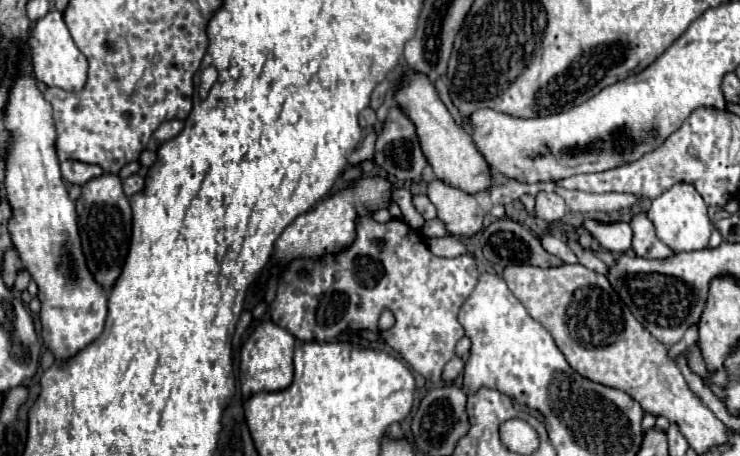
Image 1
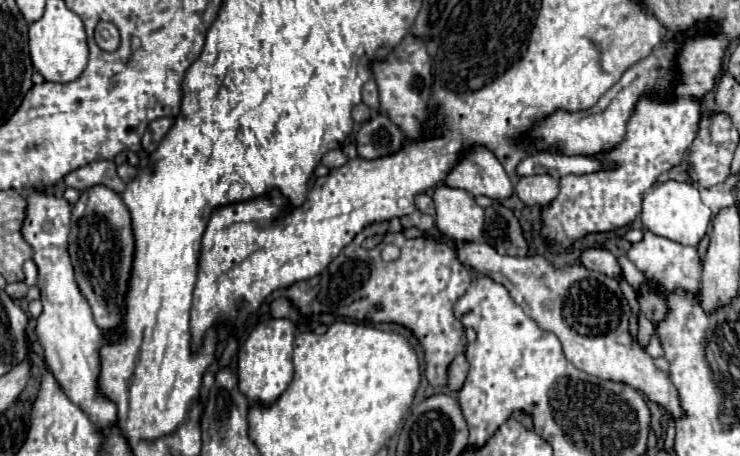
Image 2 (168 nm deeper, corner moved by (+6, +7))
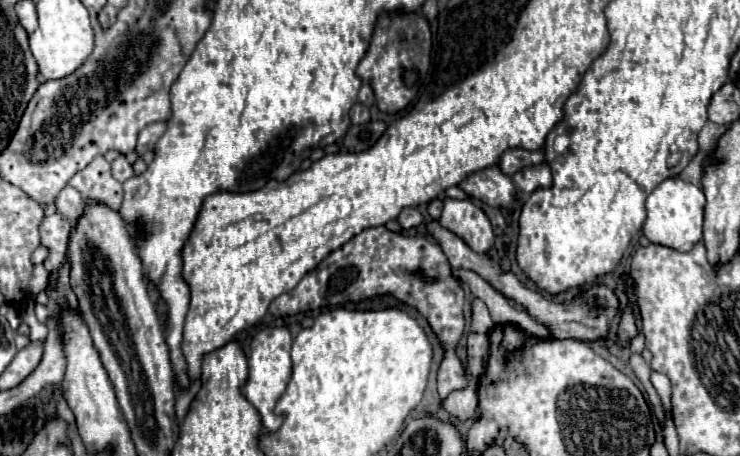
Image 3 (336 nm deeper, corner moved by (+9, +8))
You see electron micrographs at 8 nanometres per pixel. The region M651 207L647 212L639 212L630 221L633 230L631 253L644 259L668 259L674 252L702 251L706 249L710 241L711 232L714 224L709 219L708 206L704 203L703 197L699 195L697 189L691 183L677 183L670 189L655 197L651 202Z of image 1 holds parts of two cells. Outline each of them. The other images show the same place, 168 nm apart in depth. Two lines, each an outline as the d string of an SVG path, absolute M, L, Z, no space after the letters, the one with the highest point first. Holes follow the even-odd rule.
M677 183L670 189L655 197L651 207L646 212L647 219L655 226L658 239L665 243L674 252L702 251L706 249L710 241L714 224L709 219L708 206L703 197L691 183Z
M639 212L632 217L630 221L633 230L631 253L644 259L668 259L674 255L673 249L670 249L658 239L655 233L655 226L647 219L646 212Z

